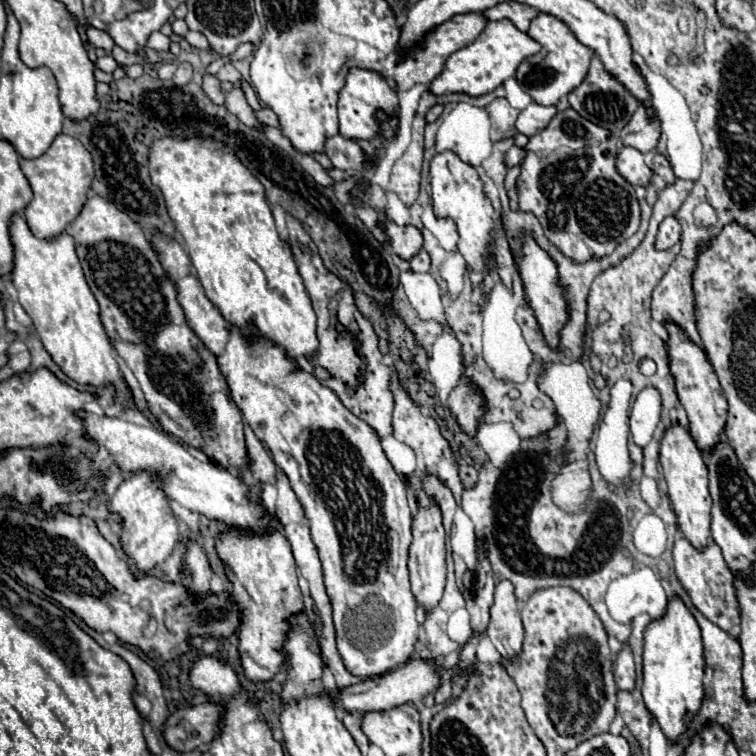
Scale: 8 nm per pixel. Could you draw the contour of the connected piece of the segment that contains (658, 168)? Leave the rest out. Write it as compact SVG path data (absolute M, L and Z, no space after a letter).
M656 154L654 156L654 174L658 174L666 184L674 184L676 182L676 176L674 176L674 172L672 172L672 168L670 168L670 164L668 164L668 160L662 156L662 154Z

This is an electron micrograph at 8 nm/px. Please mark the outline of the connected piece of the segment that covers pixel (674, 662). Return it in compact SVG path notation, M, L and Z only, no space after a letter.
M678 596L668 600L662 618L652 620L646 626L642 658L644 658L642 660L644 704L660 724L666 738L676 740L686 730L690 718L698 712L704 696L704 684L702 684L704 654L702 654L700 626Z

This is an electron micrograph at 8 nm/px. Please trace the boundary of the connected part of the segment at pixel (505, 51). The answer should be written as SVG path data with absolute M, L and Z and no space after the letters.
M510 20L488 22L472 44L460 48L446 60L444 70L430 82L430 92L434 96L442 96L446 92L464 92L468 96L488 94L496 90L506 78L512 78L518 64L528 56L534 56L538 50L540 44L536 44L526 32L520 32Z

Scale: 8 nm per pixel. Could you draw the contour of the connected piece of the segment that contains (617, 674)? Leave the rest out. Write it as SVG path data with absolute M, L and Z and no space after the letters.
M622 644L622 648L616 652L616 662L614 662L614 680L620 690L632 690L634 688L634 660L632 660L632 650L628 644Z

